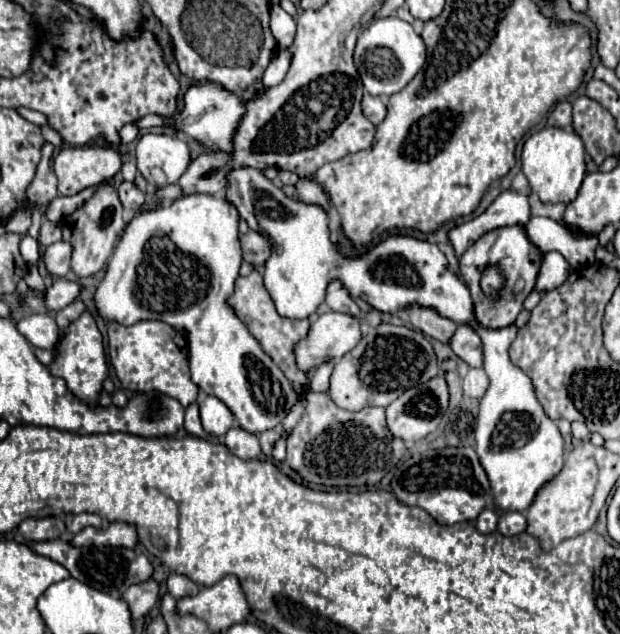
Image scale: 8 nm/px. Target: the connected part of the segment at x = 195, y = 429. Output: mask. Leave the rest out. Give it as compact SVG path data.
M192 404L192 406L186 408L186 422L184 422L184 428L186 428L186 432L192 434L192 436L198 436L198 438L210 438L210 436L204 432L202 424L200 424L198 404Z

